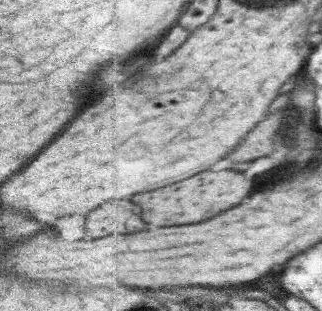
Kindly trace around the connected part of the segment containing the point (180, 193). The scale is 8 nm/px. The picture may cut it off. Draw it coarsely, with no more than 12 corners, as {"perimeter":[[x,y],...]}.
{"perimeter":[[202,172],[138,194],[144,220],[196,224],[236,208],[254,180]]}

